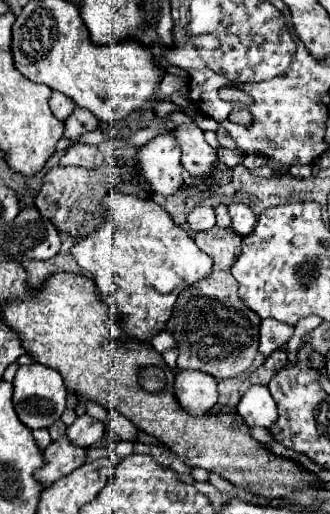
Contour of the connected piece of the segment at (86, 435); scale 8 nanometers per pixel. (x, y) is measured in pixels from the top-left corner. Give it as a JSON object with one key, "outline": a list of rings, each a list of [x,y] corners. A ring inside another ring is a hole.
{"outline":[[[90,415],[78,417],[78,419],[66,429],[68,441],[72,441],[72,445],[78,445],[78,447],[90,447],[90,445],[94,445],[102,435],[104,435],[104,423],[98,421],[98,419],[92,419]]]}

